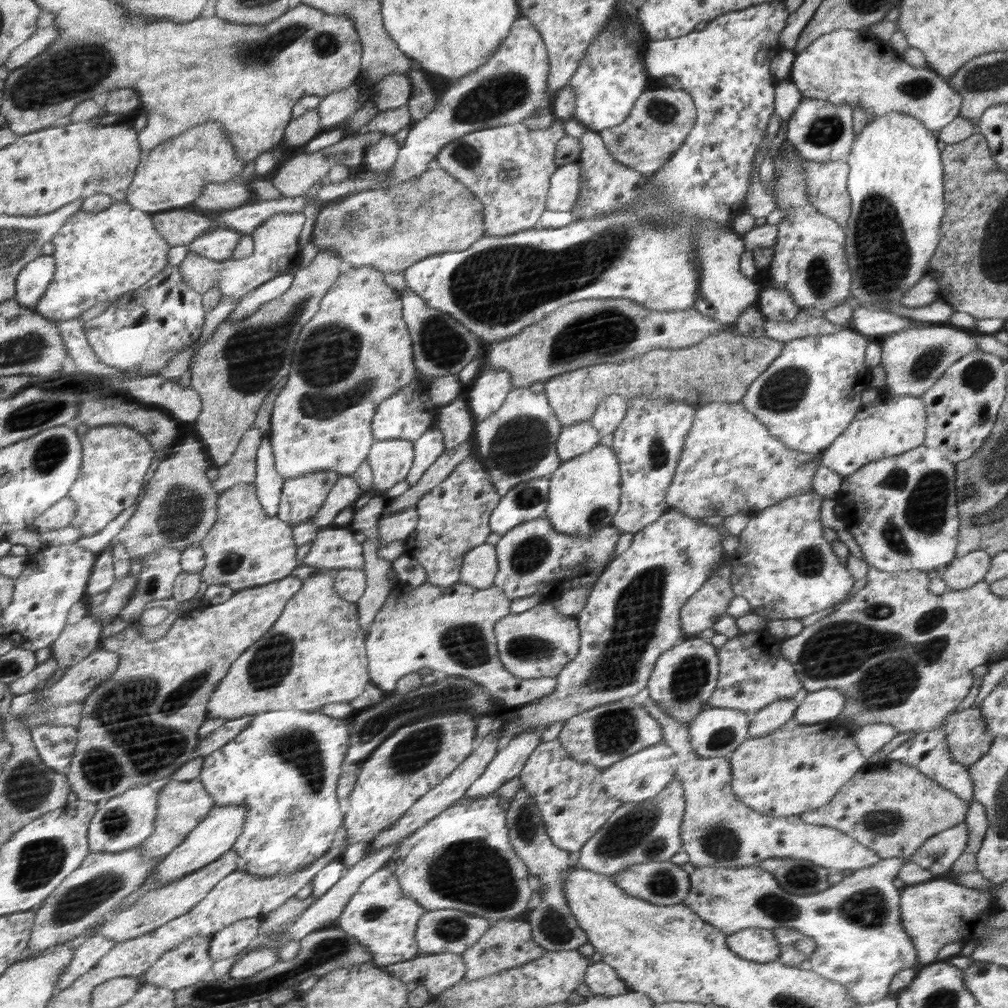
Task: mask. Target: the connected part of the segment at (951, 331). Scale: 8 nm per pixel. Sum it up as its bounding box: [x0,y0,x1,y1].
[880,324,978,397]

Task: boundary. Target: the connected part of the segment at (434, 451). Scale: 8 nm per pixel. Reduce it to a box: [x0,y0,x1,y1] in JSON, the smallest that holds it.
[405,427,445,487]

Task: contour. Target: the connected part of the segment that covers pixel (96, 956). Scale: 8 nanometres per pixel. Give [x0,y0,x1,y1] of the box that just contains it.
[55,934,119,995]

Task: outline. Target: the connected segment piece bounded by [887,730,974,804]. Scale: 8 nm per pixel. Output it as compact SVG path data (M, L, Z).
M931 730L916 732L912 738L908 738L906 742L902 742L887 756L889 760L898 761L906 765L914 766L928 776L935 779L940 786L952 790L958 798L962 798L968 804L972 802L974 796L974 781L968 773L968 765L958 763L952 759L950 751L948 751L948 743L946 743L946 731Z

